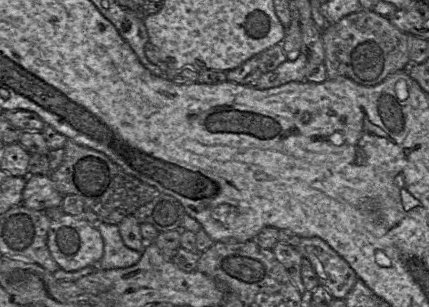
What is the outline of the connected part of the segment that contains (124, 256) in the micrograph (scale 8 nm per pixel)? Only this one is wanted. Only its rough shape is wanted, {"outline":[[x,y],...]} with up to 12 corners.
{"outline":[[101,223],[97,270],[127,268],[142,253],[123,243],[118,224]]}

